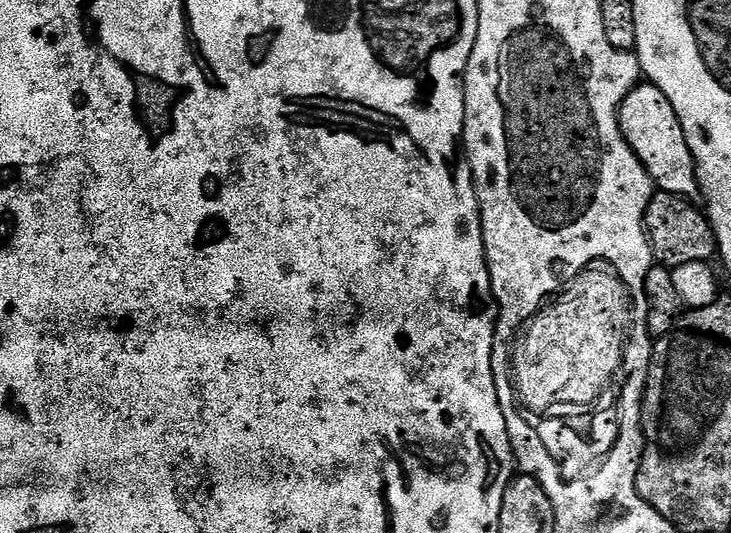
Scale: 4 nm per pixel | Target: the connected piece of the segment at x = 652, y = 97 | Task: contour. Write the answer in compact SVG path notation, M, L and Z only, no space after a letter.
M641 82L626 94L620 107L620 129L659 191L685 198L700 196L696 160L686 142L682 122L678 122L670 98L666 98L656 84Z

